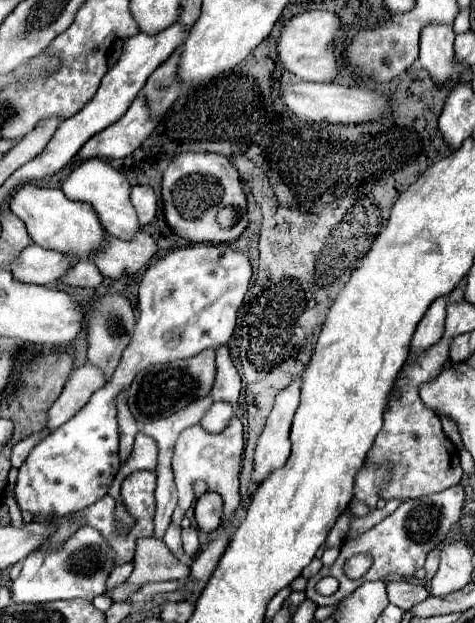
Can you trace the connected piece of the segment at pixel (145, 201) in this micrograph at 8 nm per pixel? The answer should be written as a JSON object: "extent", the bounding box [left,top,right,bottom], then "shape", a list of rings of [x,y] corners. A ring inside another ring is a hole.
{"extent":[131,186,157,226],"shape":[[[133,186],[131,190],[131,202],[137,210],[141,226],[149,224],[155,218],[157,212],[157,196],[151,186]]]}

